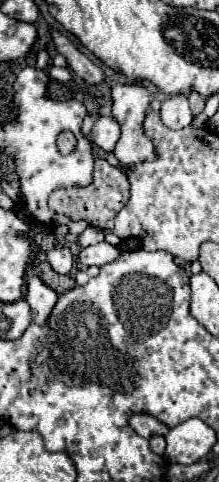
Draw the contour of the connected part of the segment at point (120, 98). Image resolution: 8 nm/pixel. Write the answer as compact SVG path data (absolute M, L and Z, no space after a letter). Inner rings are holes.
M115 85L113 87L113 117L121 125L121 139L115 147L115 157L121 167L139 163L145 159L155 159L153 143L143 135L141 123L149 109L151 93L139 85Z

